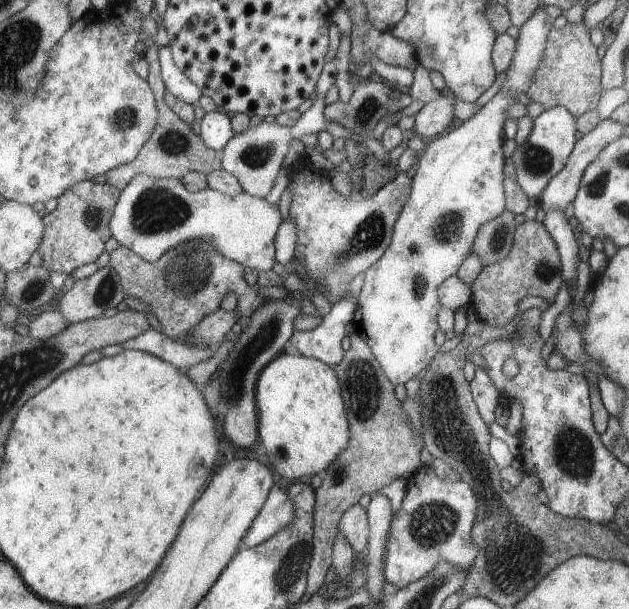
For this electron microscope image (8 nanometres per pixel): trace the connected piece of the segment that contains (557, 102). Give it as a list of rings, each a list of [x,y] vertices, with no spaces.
[[[583,20],[577,24],[566,23],[562,28],[551,26],[546,37],[541,62],[533,74],[525,93],[531,101],[543,104],[544,109],[564,106],[572,117],[580,117],[586,111],[596,109],[600,96],[600,60],[596,46],[590,44]]]

